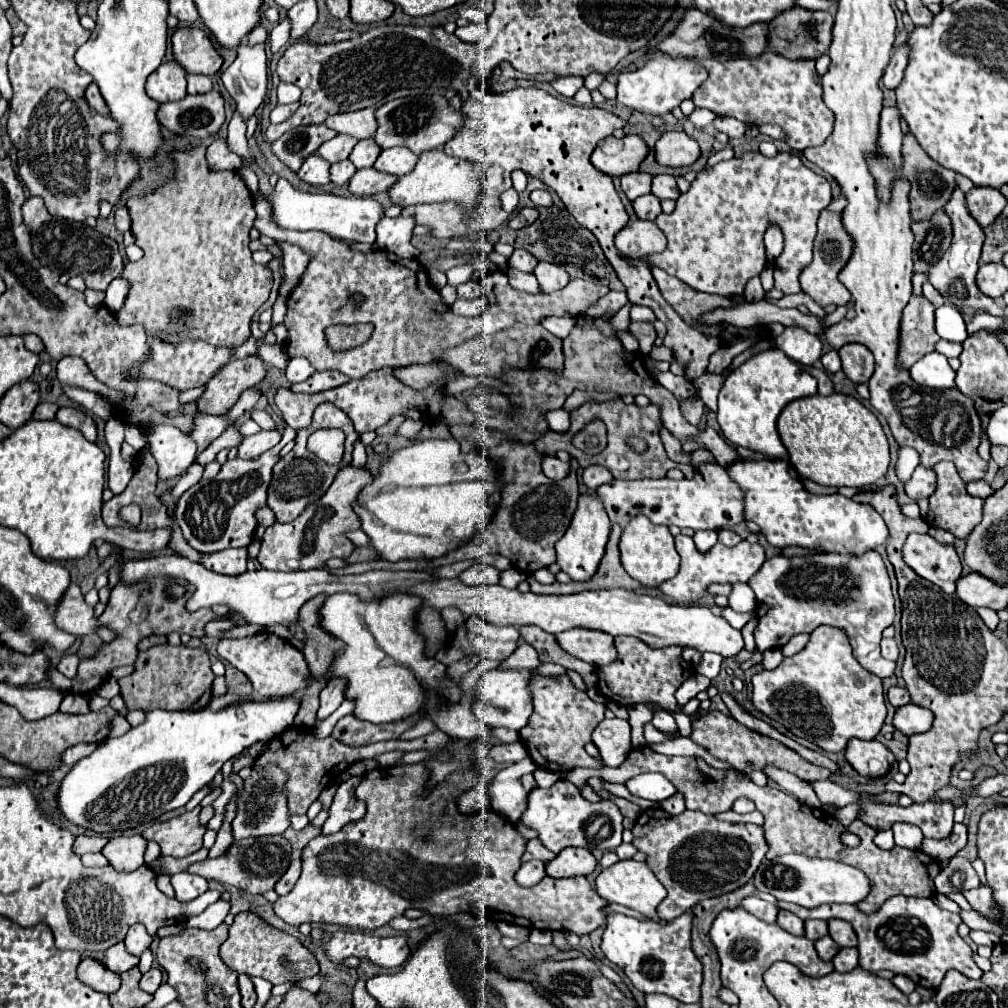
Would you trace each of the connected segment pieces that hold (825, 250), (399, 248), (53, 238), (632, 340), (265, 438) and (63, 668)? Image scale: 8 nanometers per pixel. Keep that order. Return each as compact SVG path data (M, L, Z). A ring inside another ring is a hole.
M840 194L822 210L822 214L818 218L818 236L814 242L814 260L800 274L802 290L808 296L812 296L822 308L828 304L844 306L851 299L851 294L846 286L838 282L838 256L852 256L852 250L854 250L854 242L842 224L844 208L846 208L846 198L844 198L844 194Z
M382 218L380 226L376 226L378 248L400 254L400 258L418 258L420 250L410 244L414 226L414 218Z
M28 198L22 208L22 214L26 226L32 230L34 254L40 262L44 262L44 266L58 270L60 274L82 276L86 286L94 290L106 290L108 284L122 274L124 262L118 252L118 244L112 238L100 234L94 228L90 230L90 226L86 224L54 218L52 214L48 214L42 198Z
M615 329L617 332L617 338L622 342L622 345L626 350L629 352L640 352L639 350L639 343L637 339L627 330L618 330Z
M260 430L258 434L242 440L242 444L238 446L238 456L242 460L254 460L260 454L264 454L268 448L276 446L280 442L280 438L282 438L282 434L278 430L268 430L268 432Z
M68 654L68 656L64 656L62 660L60 660L60 664L58 664L58 670L66 676L66 678L76 678L76 674L78 674L78 656L74 656L74 654Z

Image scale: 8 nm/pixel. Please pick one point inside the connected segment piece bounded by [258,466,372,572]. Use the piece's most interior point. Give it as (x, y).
(317, 534)

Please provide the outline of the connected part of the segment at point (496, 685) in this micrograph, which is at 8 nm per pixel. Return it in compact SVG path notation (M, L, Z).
M522 668L522 670L488 670L476 688L476 702L472 704L472 710L476 712L476 716L488 724L490 728L510 728L510 730L520 730L522 726L526 726L530 714L532 714L532 694L530 694L530 678L532 678L532 670Z

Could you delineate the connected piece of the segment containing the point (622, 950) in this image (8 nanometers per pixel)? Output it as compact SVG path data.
M610 914L602 936L602 952L612 964L624 970L634 986L648 986L648 990L660 990L660 994L672 996L684 1004L694 1004L700 1002L702 962L692 952L690 926L690 914L682 914L668 924L654 920L640 922L624 914Z

